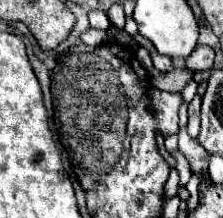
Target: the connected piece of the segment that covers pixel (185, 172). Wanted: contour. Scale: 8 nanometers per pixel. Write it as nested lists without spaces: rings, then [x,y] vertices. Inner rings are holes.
[[[177,149],[177,151],[173,151],[171,155],[173,155],[173,157],[175,157],[175,161],[177,161],[177,171],[179,171],[179,177],[181,177],[181,187],[185,187],[185,185],[187,185],[187,181],[189,181],[189,177],[191,177],[189,163],[187,163],[187,159],[181,155],[181,151],[179,151],[179,149]]]

